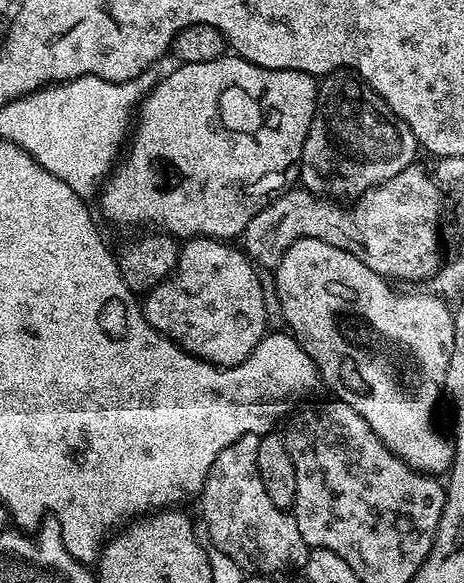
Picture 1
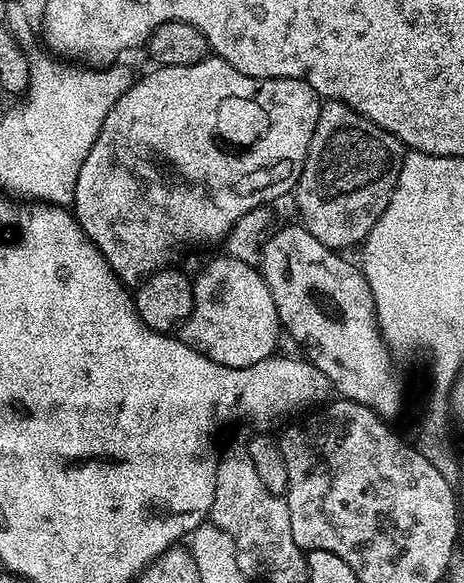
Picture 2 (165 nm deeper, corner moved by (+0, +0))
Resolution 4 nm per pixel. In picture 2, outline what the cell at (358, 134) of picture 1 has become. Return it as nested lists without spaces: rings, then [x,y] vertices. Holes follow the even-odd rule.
[[[324,100],[318,114],[318,126],[314,126],[314,138],[310,138],[310,150],[306,154],[300,181],[294,186],[296,204],[304,215],[303,223],[310,235],[333,250],[363,245],[374,222],[378,222],[390,202],[405,155],[405,145],[397,136],[367,120],[340,100]]]

